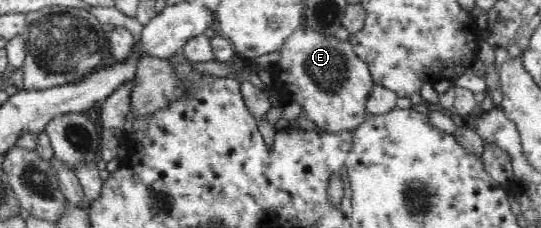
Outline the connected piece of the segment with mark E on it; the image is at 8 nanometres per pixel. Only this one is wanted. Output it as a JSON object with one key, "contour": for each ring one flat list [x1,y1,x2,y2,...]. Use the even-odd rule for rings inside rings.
{"contour":[[301,26,284,42,280,55,276,84,285,84,292,99,303,105,306,123,314,122,330,132,355,130,363,123,372,80,367,65,357,57,349,40,317,34]]}

